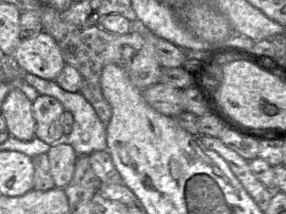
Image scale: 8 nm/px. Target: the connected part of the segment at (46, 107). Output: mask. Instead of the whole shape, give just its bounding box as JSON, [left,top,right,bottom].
[32,95,65,145]

